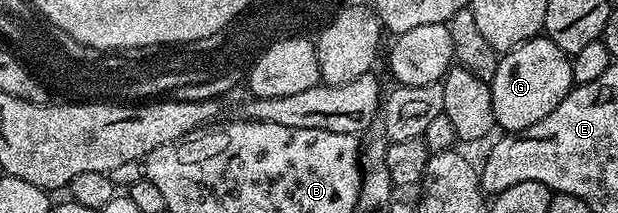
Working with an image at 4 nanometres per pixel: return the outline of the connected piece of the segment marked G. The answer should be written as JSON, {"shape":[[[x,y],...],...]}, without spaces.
{"shape":[[[541,34],[522,42],[516,48],[500,56],[500,65],[490,82],[492,89],[492,105],[494,106],[495,127],[508,134],[519,134],[534,126],[534,122],[542,122],[562,98],[571,92],[572,62],[569,53],[564,52]]]}

